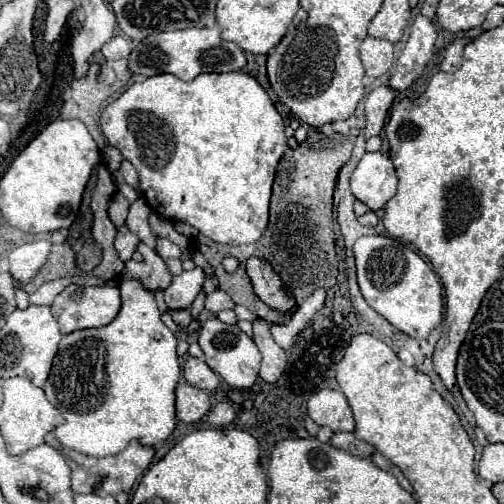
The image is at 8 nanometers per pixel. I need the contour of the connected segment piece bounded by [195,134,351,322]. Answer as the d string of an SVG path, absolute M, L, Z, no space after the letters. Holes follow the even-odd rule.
M313 134L299 148L287 150L277 166L277 176L273 184L271 208L269 208L269 224L263 236L249 246L225 246L209 240L207 236L197 238L197 250L205 256L205 260L213 266L219 278L219 290L231 292L231 300L249 308L261 320L267 322L283 322L289 316L279 316L271 312L251 290L249 280L243 270L243 264L249 256L259 256L271 262L275 272L283 276L283 282L295 292L299 304L311 296L317 288L331 288L337 278L337 256L335 256L335 234L333 234L333 188L335 178L341 166L351 156L351 142L341 134L325 136ZM225 256L235 256L239 260L239 268L233 276L223 268L221 260Z

